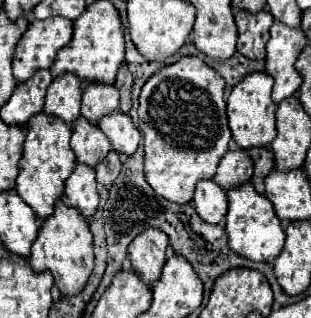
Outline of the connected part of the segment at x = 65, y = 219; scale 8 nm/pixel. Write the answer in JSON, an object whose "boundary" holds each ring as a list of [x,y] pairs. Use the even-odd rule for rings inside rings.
{"boundary":[[[59,201],[55,213],[47,217],[39,229],[37,241],[31,249],[29,265],[37,273],[49,271],[55,277],[55,285],[63,297],[79,295],[85,289],[93,271],[93,237],[87,221],[73,207],[67,207],[63,201]]]}

